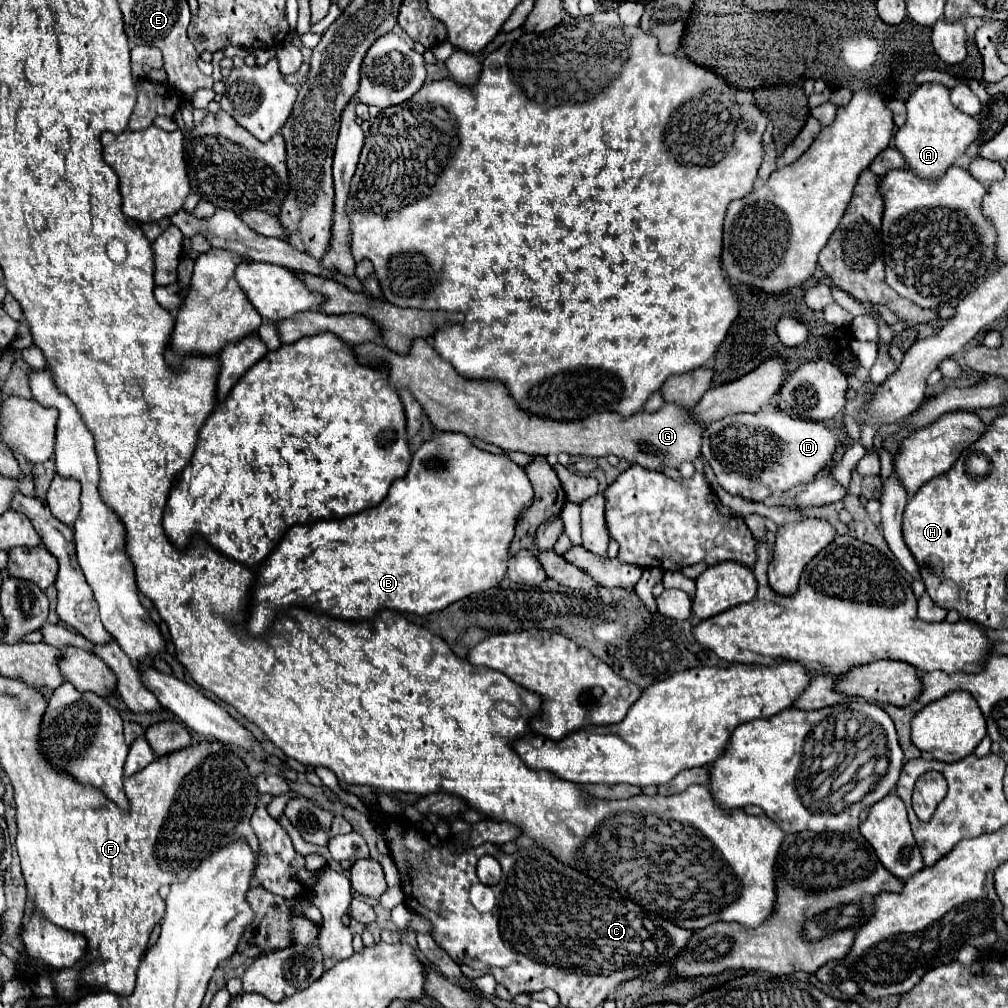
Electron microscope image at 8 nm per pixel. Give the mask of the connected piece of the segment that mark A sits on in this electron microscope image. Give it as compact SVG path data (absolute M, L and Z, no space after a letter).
M924 83L920 85L910 99L906 101L908 119L896 131L894 143L896 149L904 155L906 167L916 173L924 181L938 181L952 167L952 163L962 157L968 145L978 137L978 121L962 111L958 111L950 103L948 87L940 83Z

